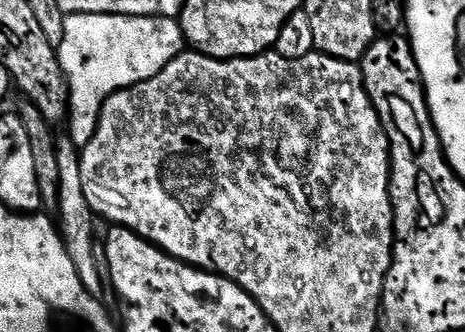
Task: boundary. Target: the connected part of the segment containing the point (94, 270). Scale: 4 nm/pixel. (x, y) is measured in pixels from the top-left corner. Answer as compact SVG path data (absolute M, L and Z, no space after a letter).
M67 134L60 135L56 139L55 149L57 150L57 168L61 170L57 205L59 234L63 238L63 245L69 254L69 258L73 258L73 266L77 266L77 274L83 285L89 290L92 297L100 299L101 294L107 288L101 269L100 253L99 256L95 253L95 223L97 223L97 217L89 206L89 202L85 199L85 186L81 186L81 162L79 161L81 150Z

